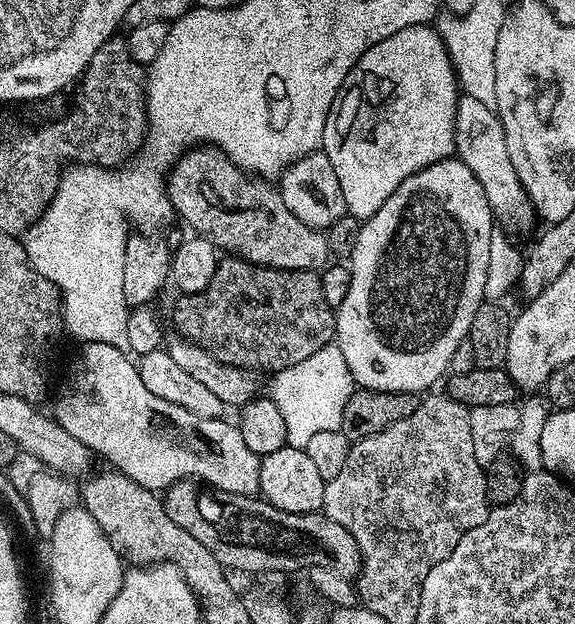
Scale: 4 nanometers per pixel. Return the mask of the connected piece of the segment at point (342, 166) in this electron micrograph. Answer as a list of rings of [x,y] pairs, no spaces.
[[[432,25],[408,26],[403,28],[403,32],[395,32],[395,36],[387,36],[387,40],[379,40],[351,68],[351,72],[343,80],[341,93],[335,96],[332,108],[329,109],[329,115],[323,128],[323,140],[321,141],[321,150],[331,160],[331,168],[335,168],[335,176],[339,180],[339,188],[343,192],[345,209],[348,217],[358,220],[364,220],[375,216],[379,208],[397,191],[399,184],[411,176],[415,176],[423,168],[427,168],[436,162],[442,162],[444,158],[450,157],[455,150],[455,116],[457,115],[457,100],[459,97],[459,83],[457,73],[453,70],[453,61],[449,59],[447,48],[443,44],[440,34]]]

